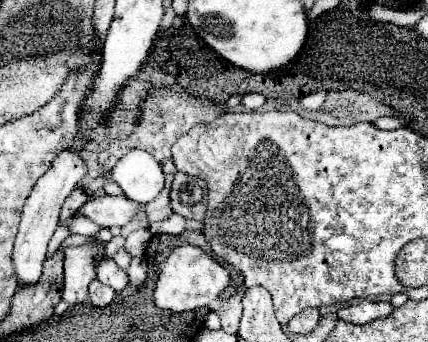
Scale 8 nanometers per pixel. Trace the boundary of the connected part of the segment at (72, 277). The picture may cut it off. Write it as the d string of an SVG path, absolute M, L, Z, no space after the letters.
M79 246L65 248L65 286L63 300L69 308L83 304L87 300L87 286L95 280L95 258L105 256L101 246Z

